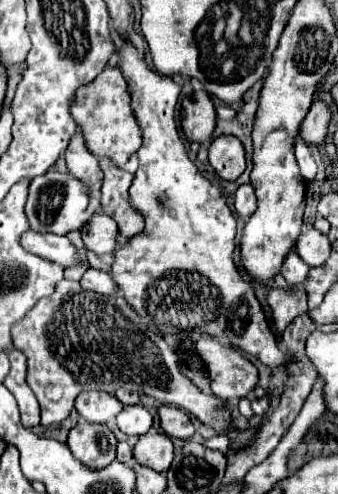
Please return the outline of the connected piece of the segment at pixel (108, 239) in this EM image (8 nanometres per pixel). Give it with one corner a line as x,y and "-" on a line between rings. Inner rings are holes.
95,214
89,222
89,234
83,234
85,248
95,252
97,256
113,254
117,248
117,222
107,214

